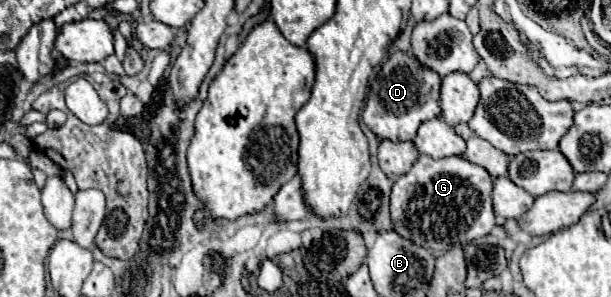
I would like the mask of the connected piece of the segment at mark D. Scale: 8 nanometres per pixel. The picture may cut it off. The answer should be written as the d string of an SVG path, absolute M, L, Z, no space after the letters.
M396 52L384 62L380 76L370 86L362 120L378 138L386 138L392 142L414 140L416 130L422 122L440 116L438 96L440 76L436 76L436 72L428 72L428 68L420 68L420 64L412 60L412 56Z

